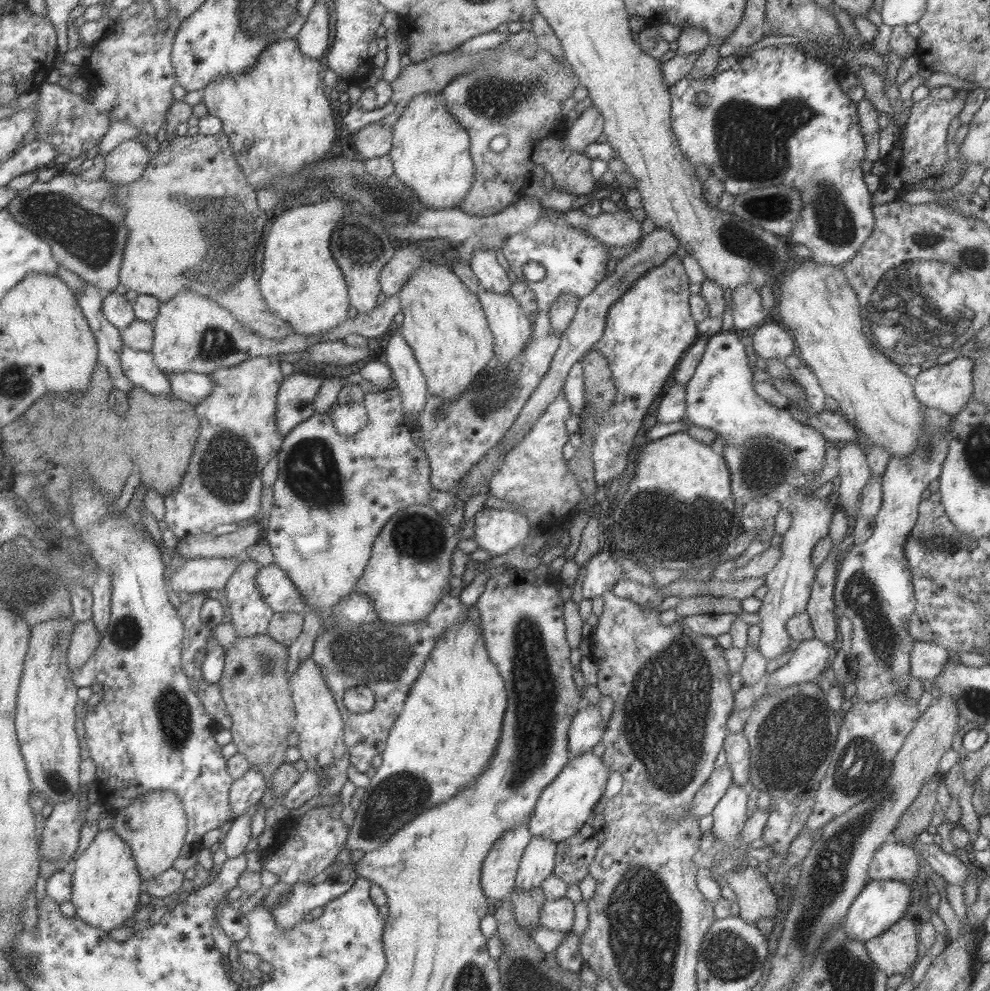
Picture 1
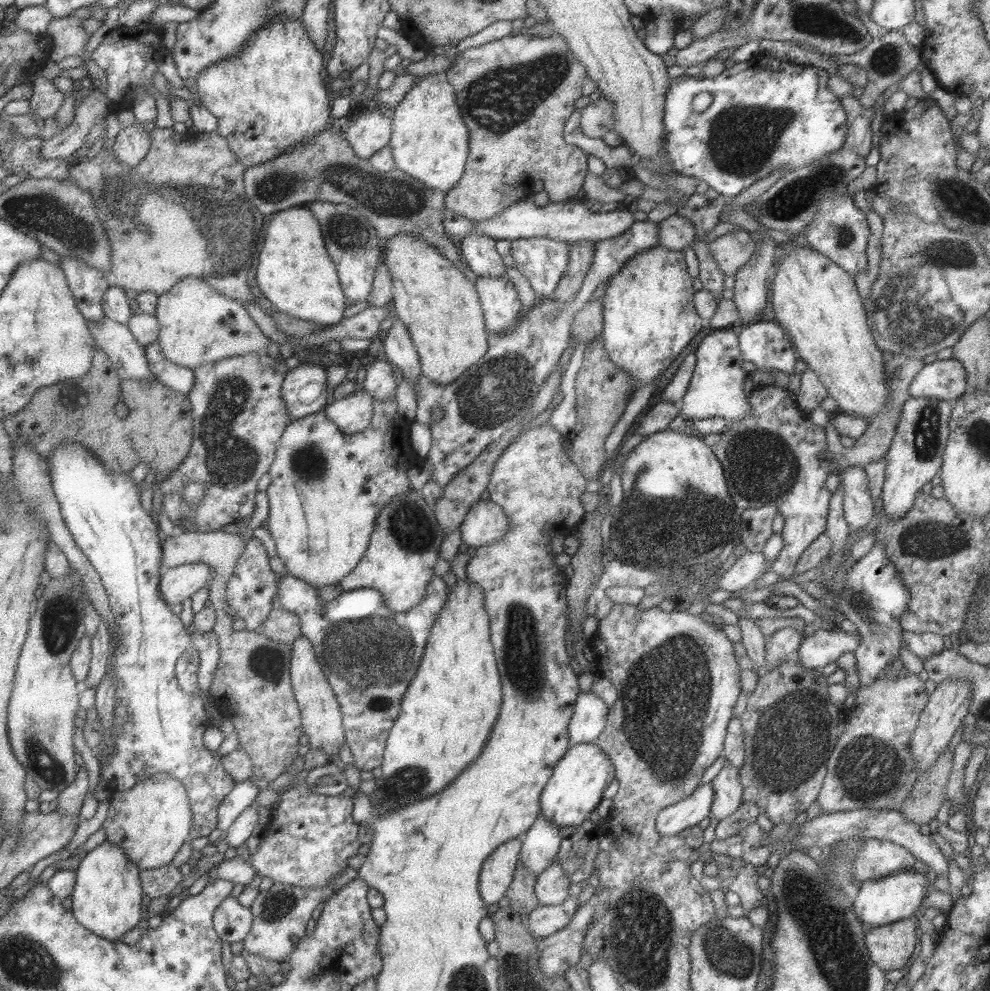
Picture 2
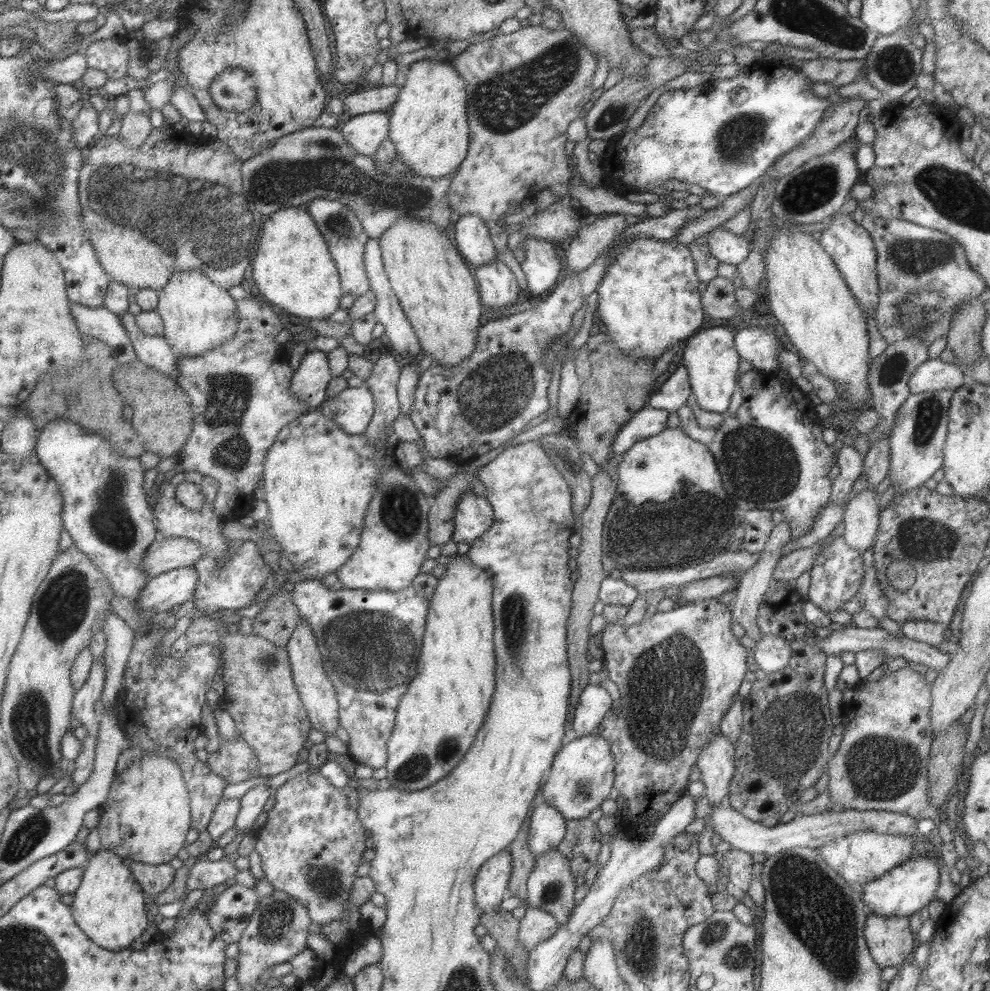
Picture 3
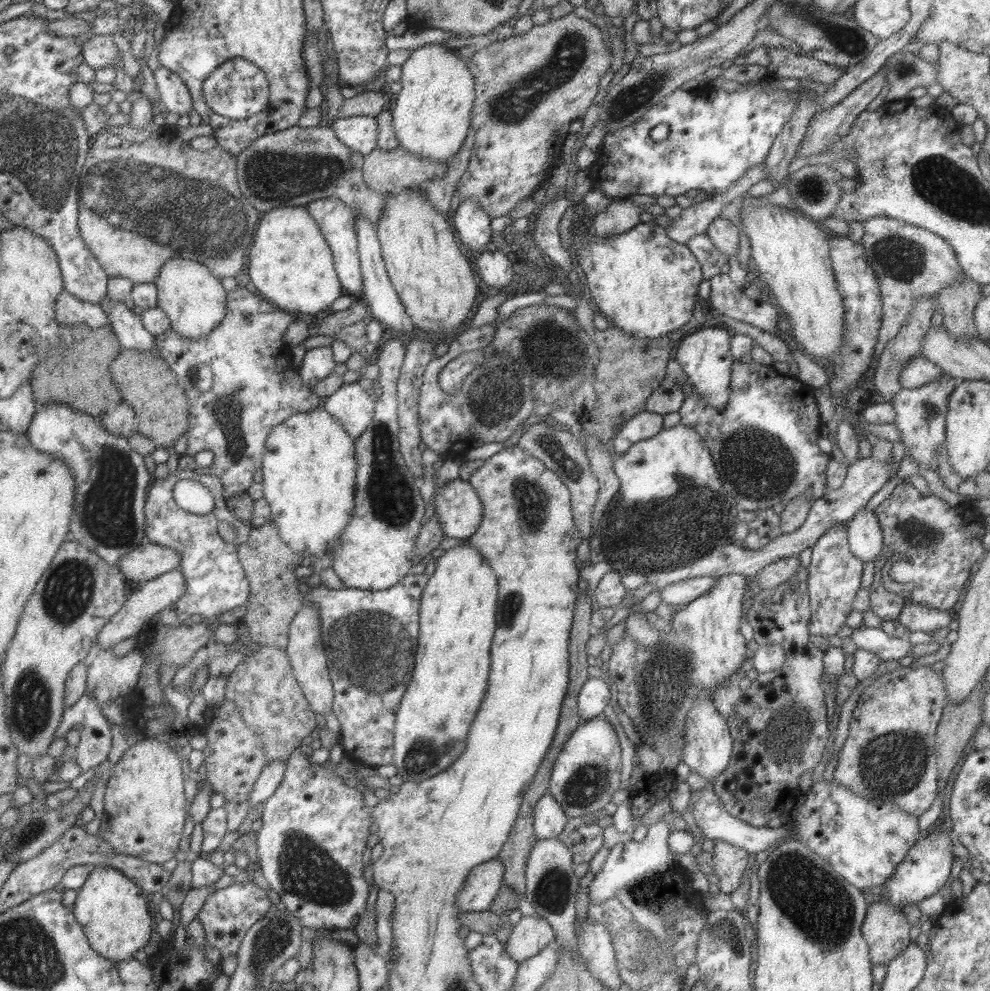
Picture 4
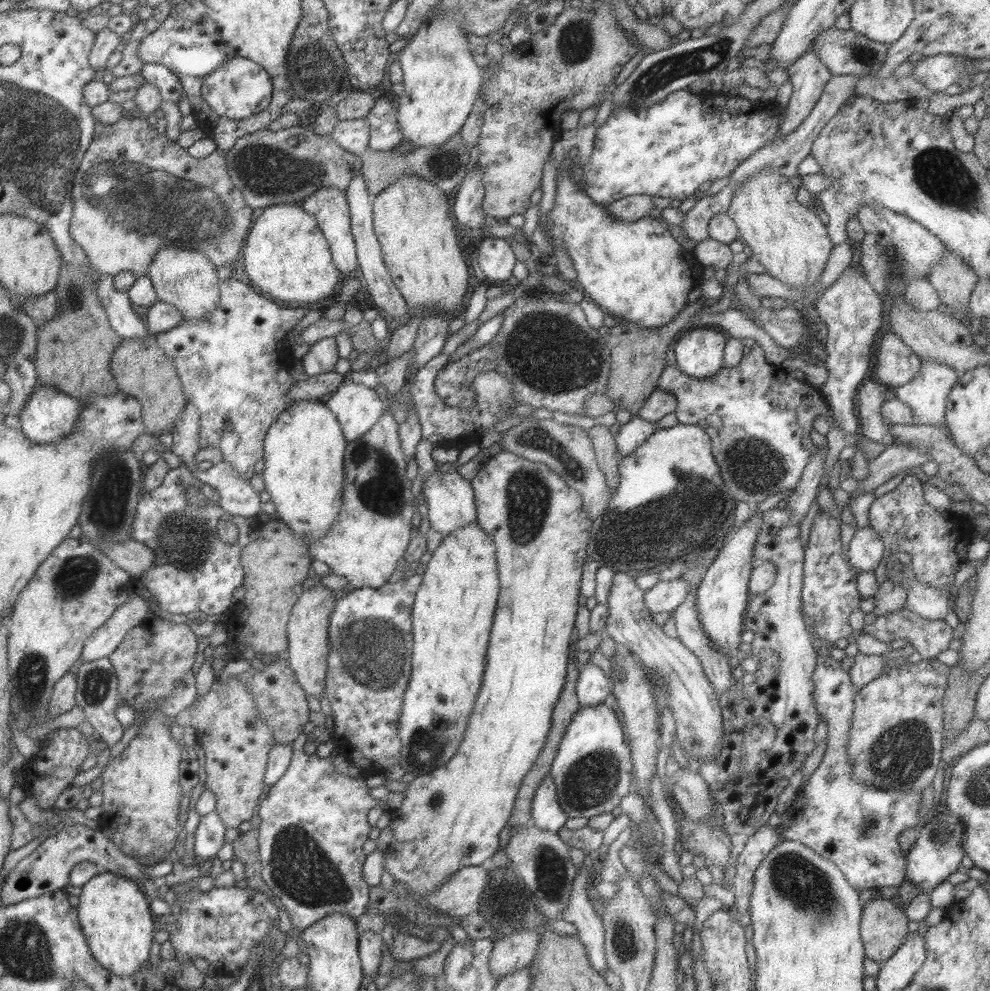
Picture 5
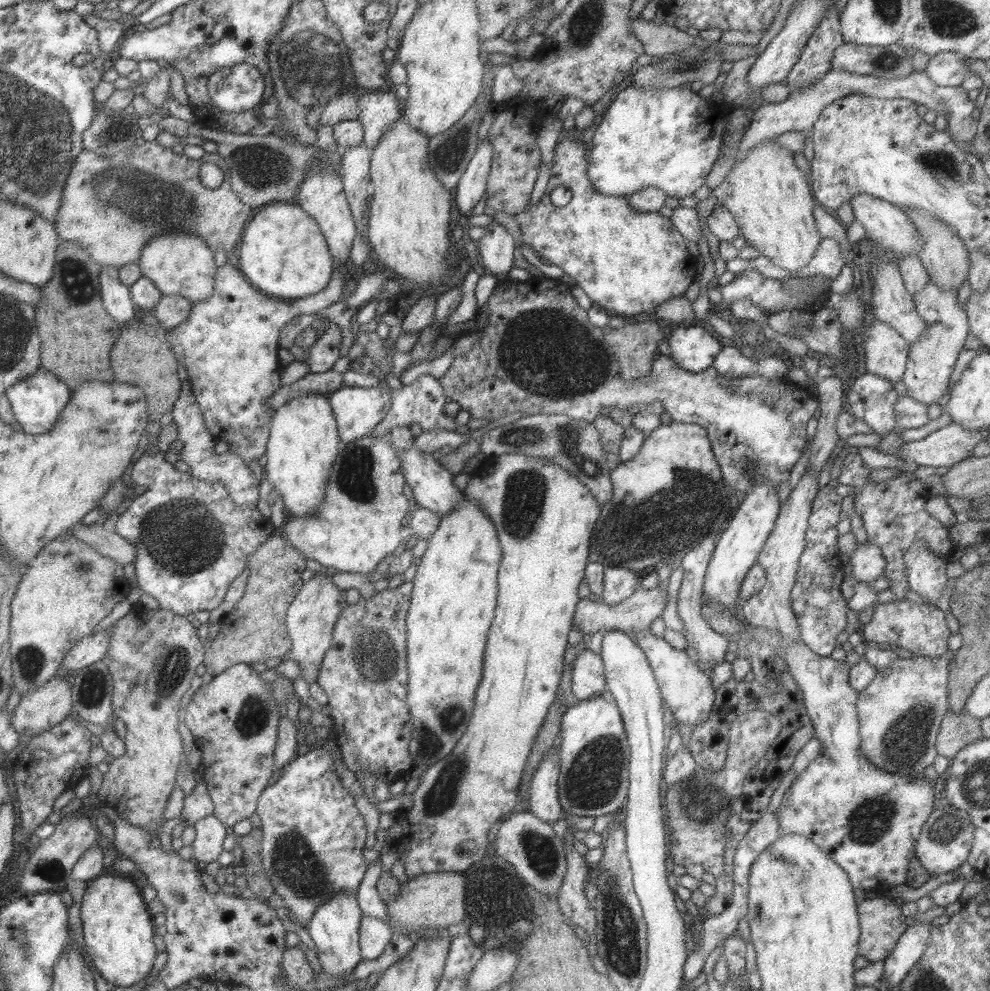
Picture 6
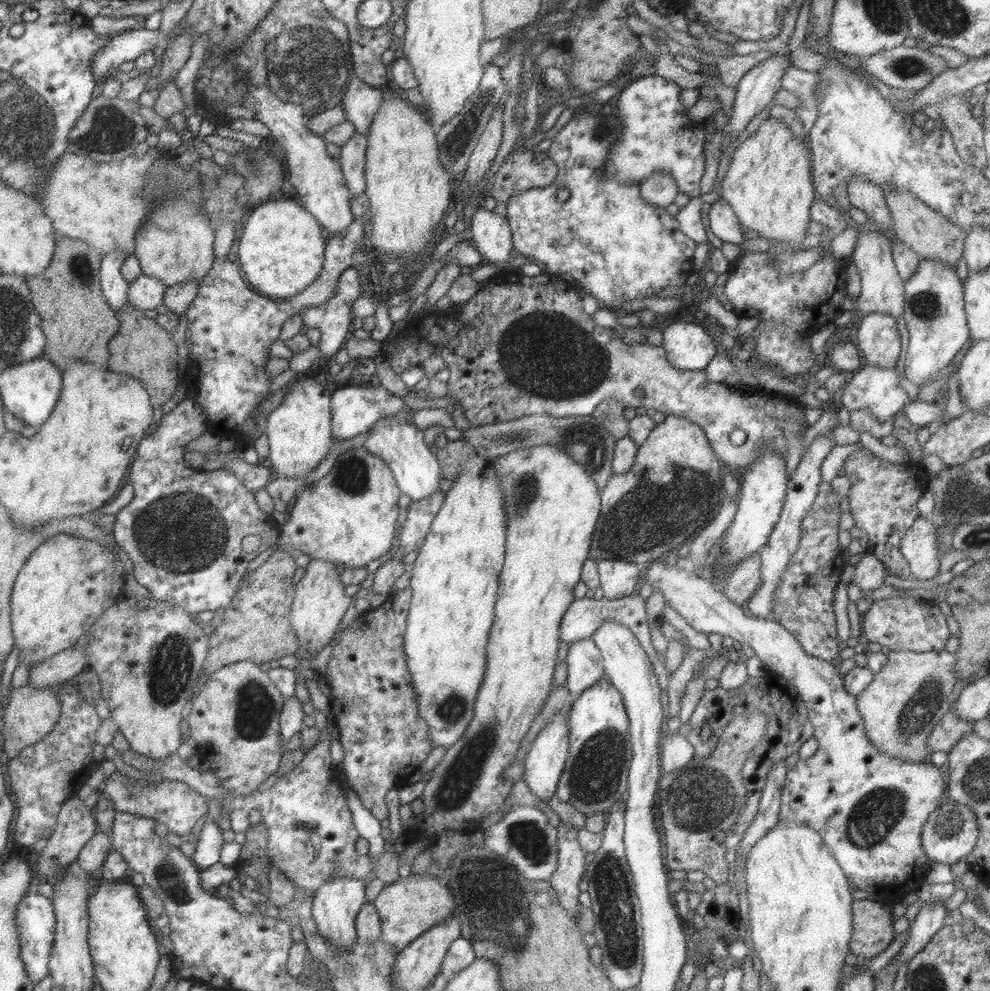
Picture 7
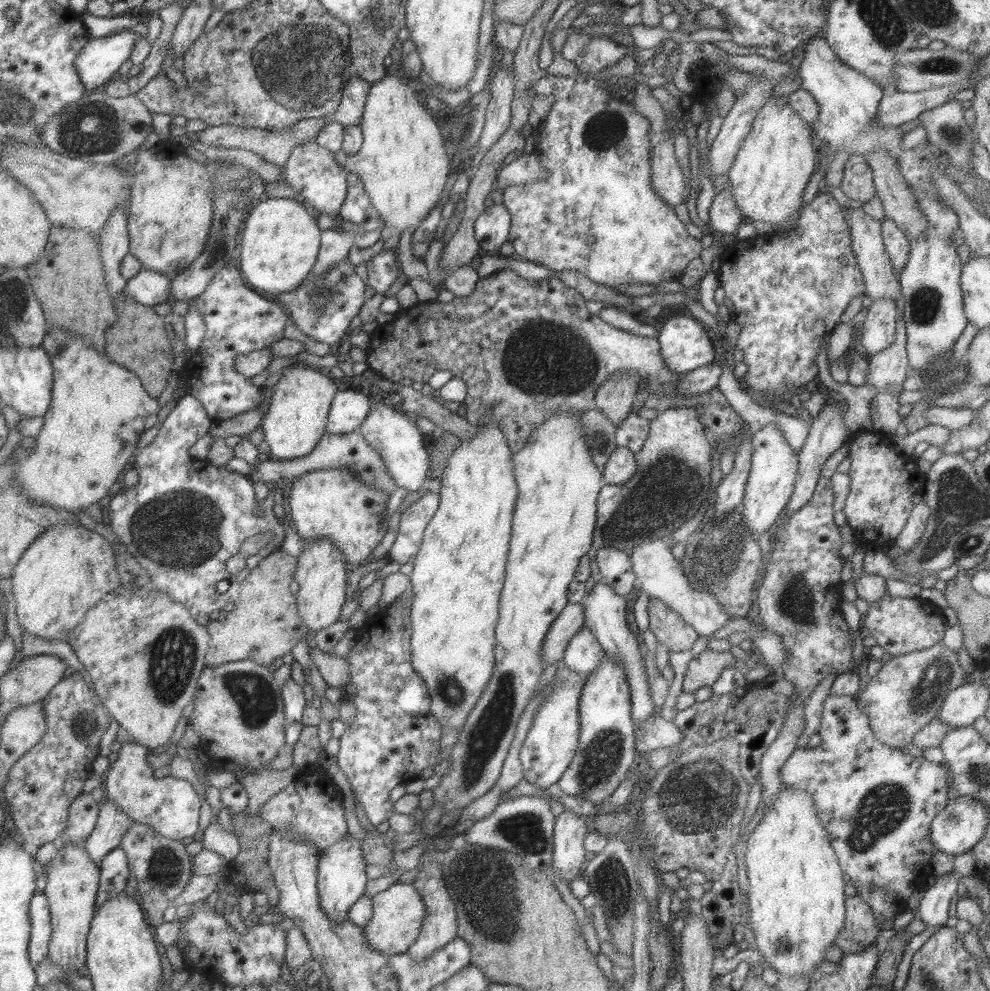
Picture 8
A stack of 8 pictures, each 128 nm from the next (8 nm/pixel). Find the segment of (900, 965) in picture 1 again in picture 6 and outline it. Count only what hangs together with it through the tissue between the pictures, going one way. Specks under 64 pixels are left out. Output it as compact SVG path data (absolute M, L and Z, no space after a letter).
M885 895L864 899L859 904L856 904L856 909L860 928L857 954L873 962L884 959L890 954L899 935L908 927L905 925L906 916L903 916L900 911L899 902Z

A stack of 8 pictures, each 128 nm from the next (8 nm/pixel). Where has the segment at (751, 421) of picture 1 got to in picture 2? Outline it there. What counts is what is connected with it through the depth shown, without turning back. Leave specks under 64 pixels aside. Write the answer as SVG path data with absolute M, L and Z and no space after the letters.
M715 329L704 336L694 351L695 366L680 403L680 414L689 420L720 416L725 424L741 420L748 413L747 395L741 384L747 378L738 347L738 335L727 329Z

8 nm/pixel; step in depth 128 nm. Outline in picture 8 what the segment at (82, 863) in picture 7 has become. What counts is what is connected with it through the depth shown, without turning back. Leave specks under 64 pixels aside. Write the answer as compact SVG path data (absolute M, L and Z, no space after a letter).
M107 798L101 800L96 823L83 842L89 858L98 864L111 849L118 847L121 836L125 835L132 822L134 820L122 811L115 801Z

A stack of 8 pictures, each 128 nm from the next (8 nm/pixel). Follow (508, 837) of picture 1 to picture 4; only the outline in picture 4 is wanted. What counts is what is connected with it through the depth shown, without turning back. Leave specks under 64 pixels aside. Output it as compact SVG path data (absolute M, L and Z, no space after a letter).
M492 858L471 868L454 898L458 910L461 912L488 910L503 883L502 876L503 865L498 858Z

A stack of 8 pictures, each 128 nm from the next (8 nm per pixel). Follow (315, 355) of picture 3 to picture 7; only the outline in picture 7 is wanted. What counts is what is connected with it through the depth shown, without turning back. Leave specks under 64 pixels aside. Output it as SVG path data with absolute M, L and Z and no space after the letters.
M351 266L347 267L337 279L336 287L333 291L334 295L331 295L323 304L310 306L298 312L303 329L319 329L320 339L318 341L318 350L320 352L320 358L324 361L331 361L339 348L341 348L341 344L344 344L347 337L351 334L353 320L351 304L356 302L357 298L362 294L361 286L357 280L358 274L355 269Z

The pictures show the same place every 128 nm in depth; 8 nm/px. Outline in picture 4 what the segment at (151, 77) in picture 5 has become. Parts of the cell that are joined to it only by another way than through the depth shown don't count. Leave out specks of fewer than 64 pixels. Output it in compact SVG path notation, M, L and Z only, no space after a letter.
M161 65L152 70L152 74L159 92L160 109L177 117L187 115L193 109L193 104L189 91L179 76Z

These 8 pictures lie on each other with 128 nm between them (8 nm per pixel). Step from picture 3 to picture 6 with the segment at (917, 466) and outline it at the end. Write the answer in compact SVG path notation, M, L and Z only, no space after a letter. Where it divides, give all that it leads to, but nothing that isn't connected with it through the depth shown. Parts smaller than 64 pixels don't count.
M929 278L926 285L918 292L919 294L912 294L912 303L915 312L927 326L909 344L902 381L906 387L906 395L927 407L930 403L937 404L946 389L949 376L959 356L959 350L962 349L963 340L967 336L968 318L957 301L957 293L953 289L943 290Z

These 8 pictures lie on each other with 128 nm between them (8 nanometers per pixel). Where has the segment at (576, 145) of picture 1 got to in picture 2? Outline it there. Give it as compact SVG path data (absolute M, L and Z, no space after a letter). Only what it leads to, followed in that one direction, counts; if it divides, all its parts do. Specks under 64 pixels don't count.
M601 97L590 102L580 110L579 130L587 138L599 138L613 129L615 120L611 112L611 104Z

